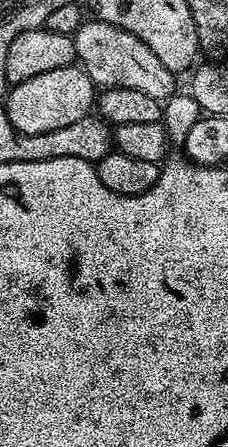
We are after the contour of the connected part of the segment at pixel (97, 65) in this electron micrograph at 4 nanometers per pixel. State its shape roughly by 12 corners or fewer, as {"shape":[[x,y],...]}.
{"shape":[[98,19],[74,35],[76,60],[103,89],[163,103],[176,74],[134,34]]}

